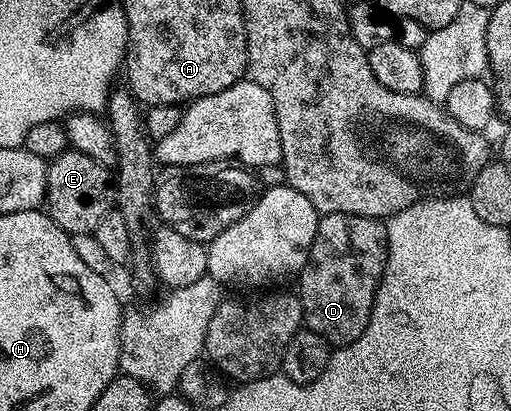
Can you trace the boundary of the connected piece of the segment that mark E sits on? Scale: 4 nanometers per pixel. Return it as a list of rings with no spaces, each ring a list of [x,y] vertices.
[[[74,149],[62,151],[48,162],[45,211],[68,235],[94,233],[101,217],[105,217],[105,213],[114,207],[115,184],[112,172],[105,165]]]

